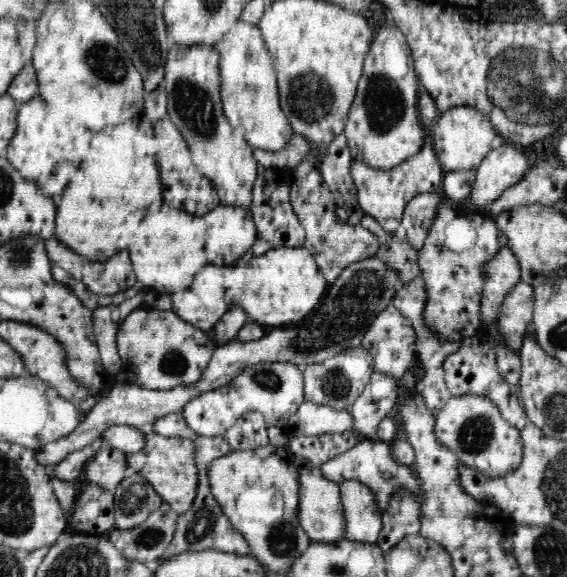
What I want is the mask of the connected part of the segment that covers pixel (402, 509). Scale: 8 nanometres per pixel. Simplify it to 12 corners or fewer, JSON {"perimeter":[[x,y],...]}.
{"perimeter":[[401,490],[382,511],[376,545],[387,555],[417,535],[421,507]]}

